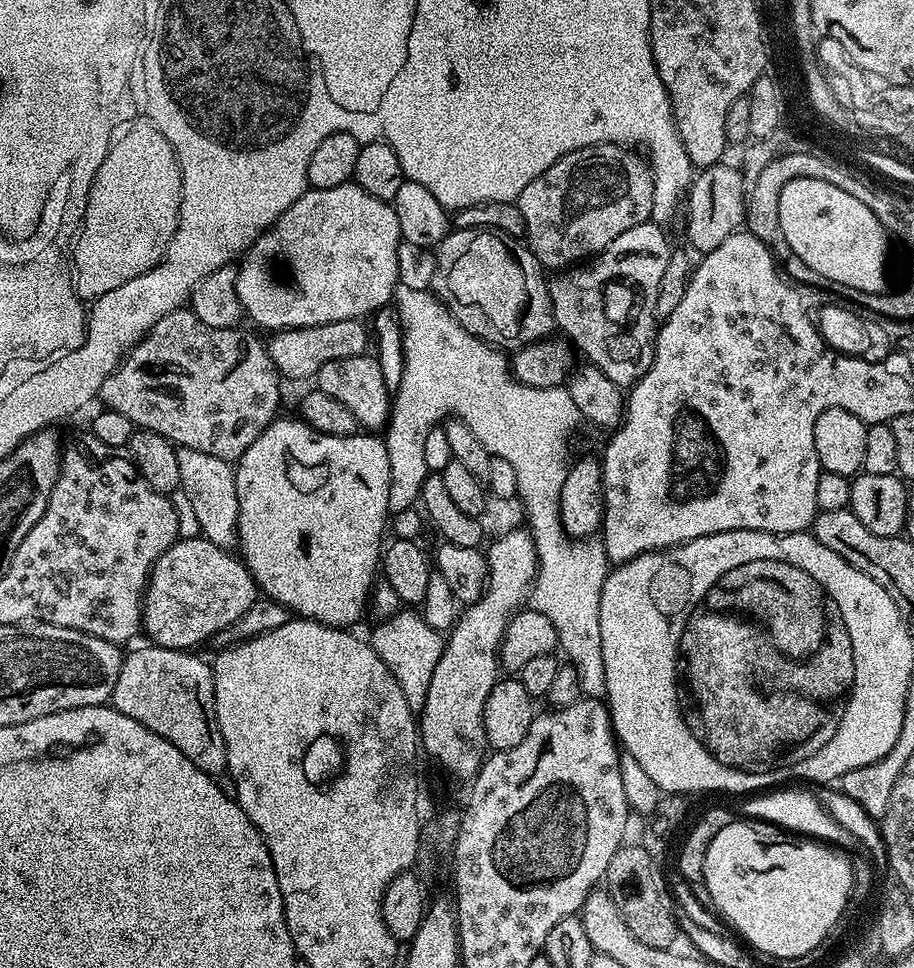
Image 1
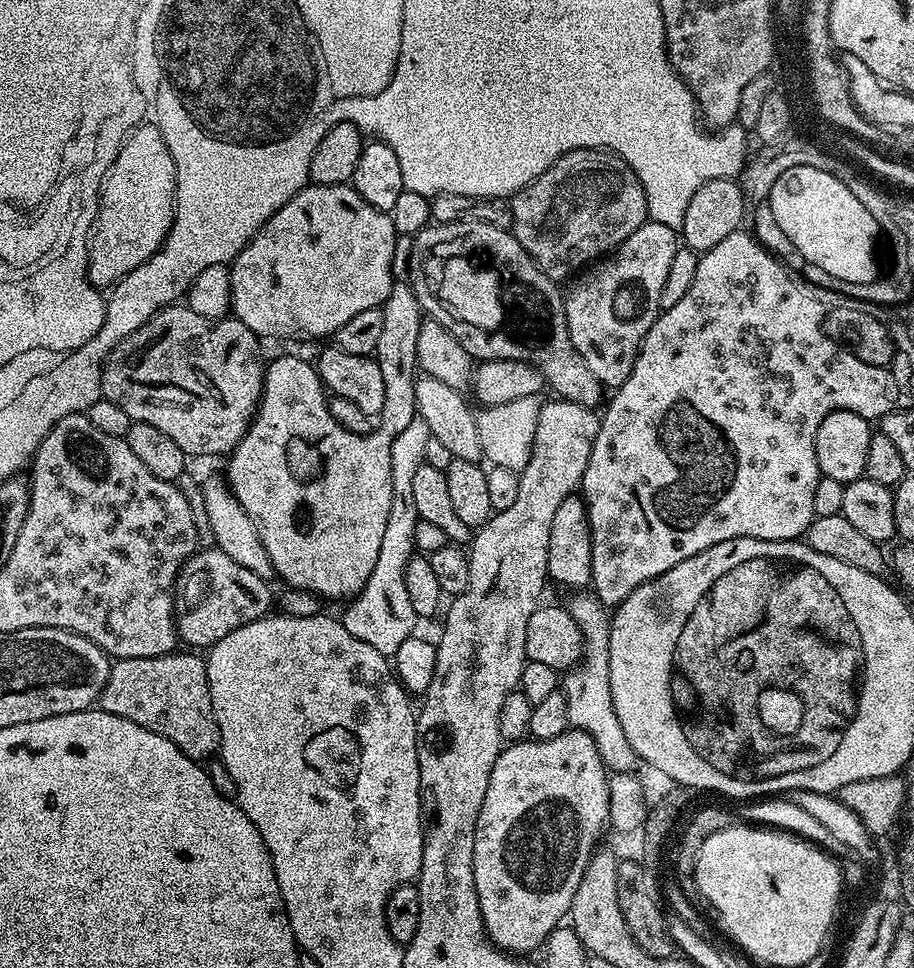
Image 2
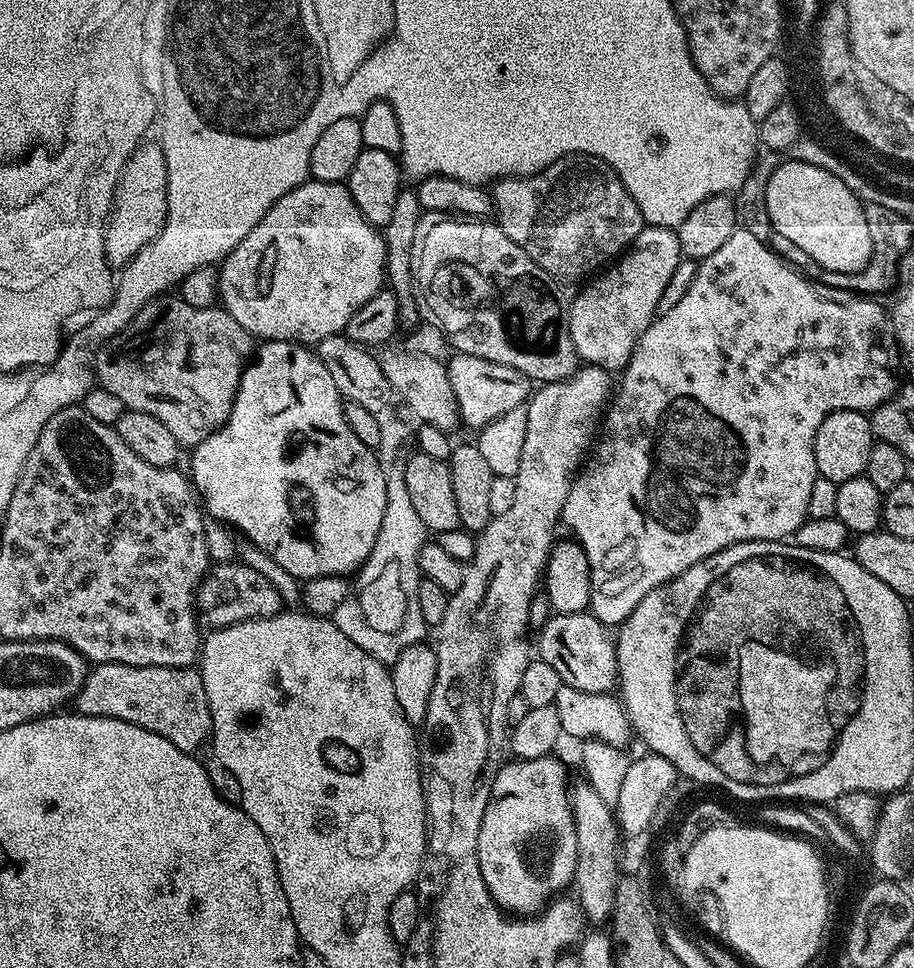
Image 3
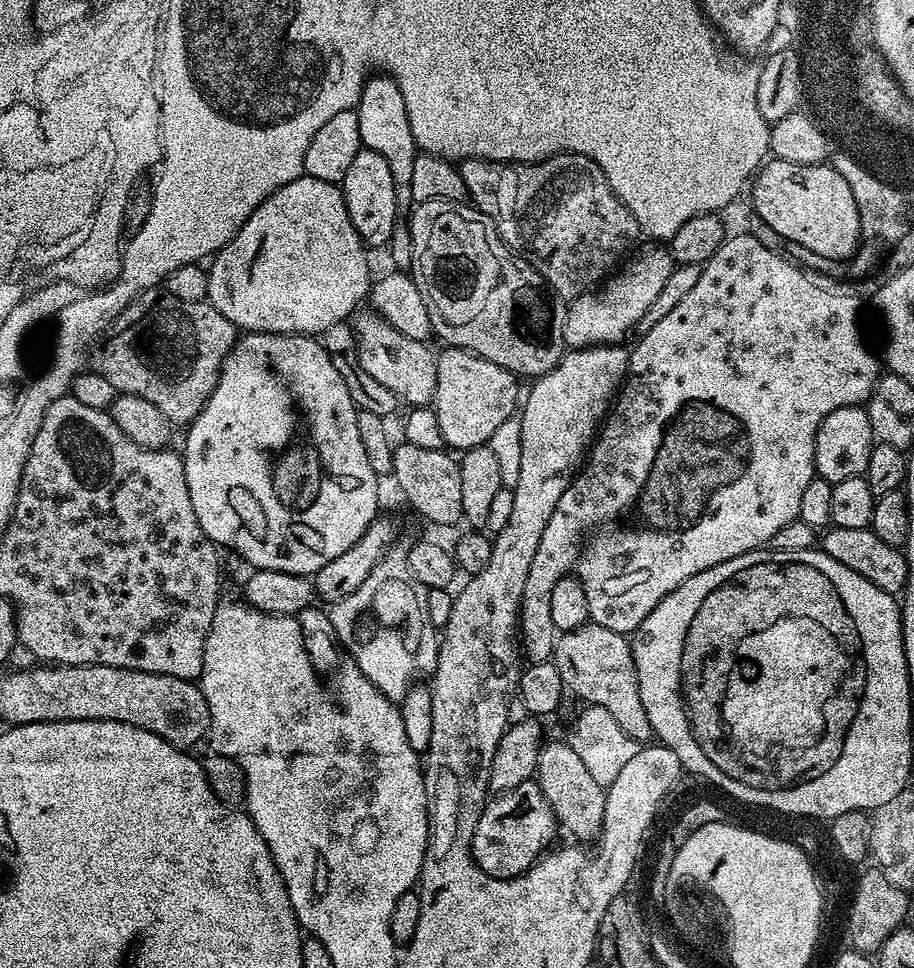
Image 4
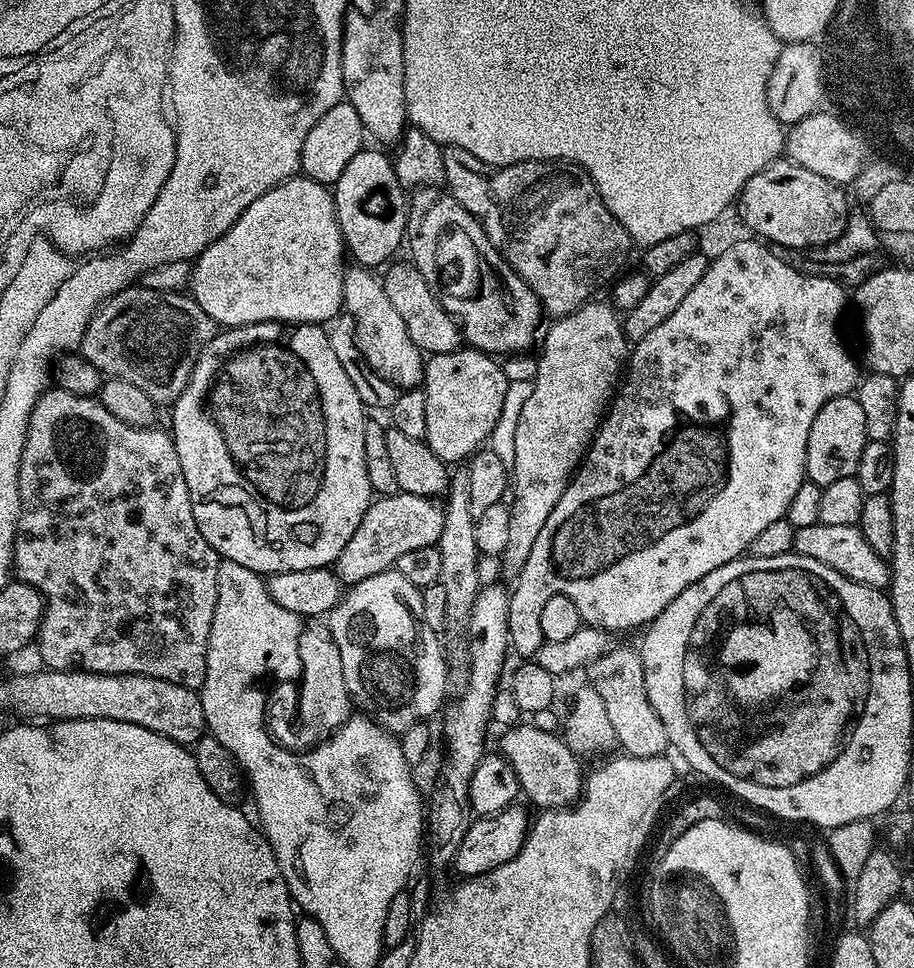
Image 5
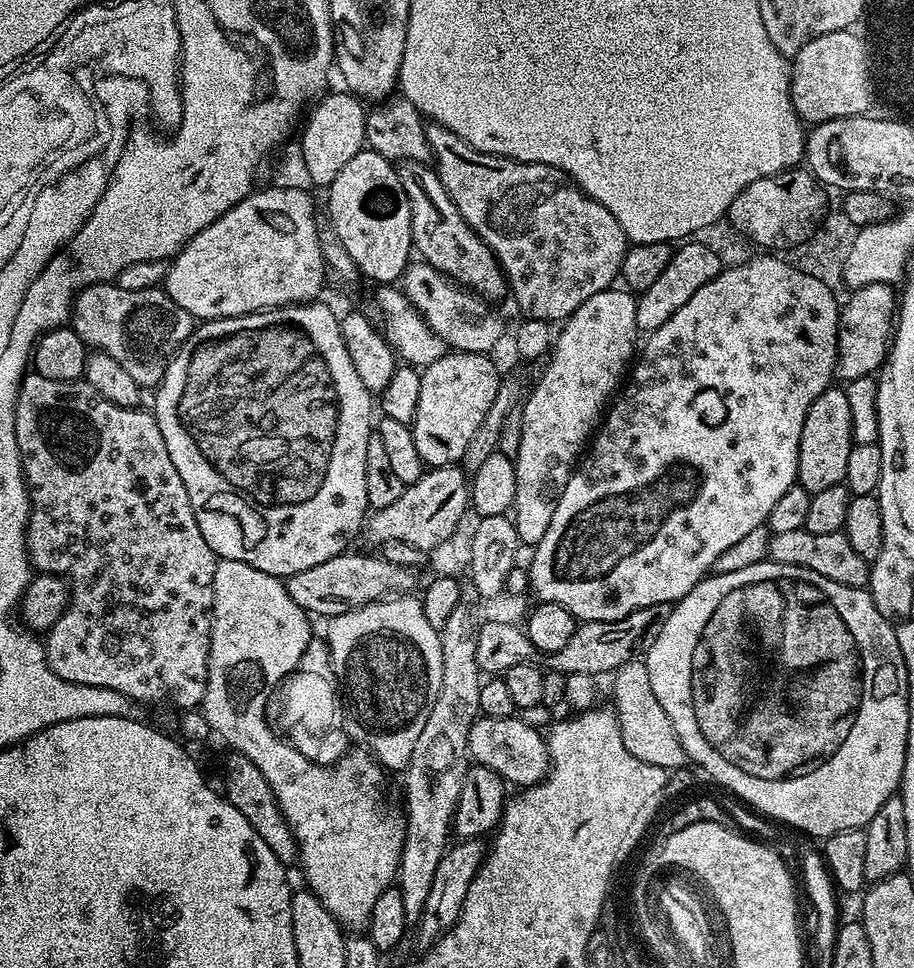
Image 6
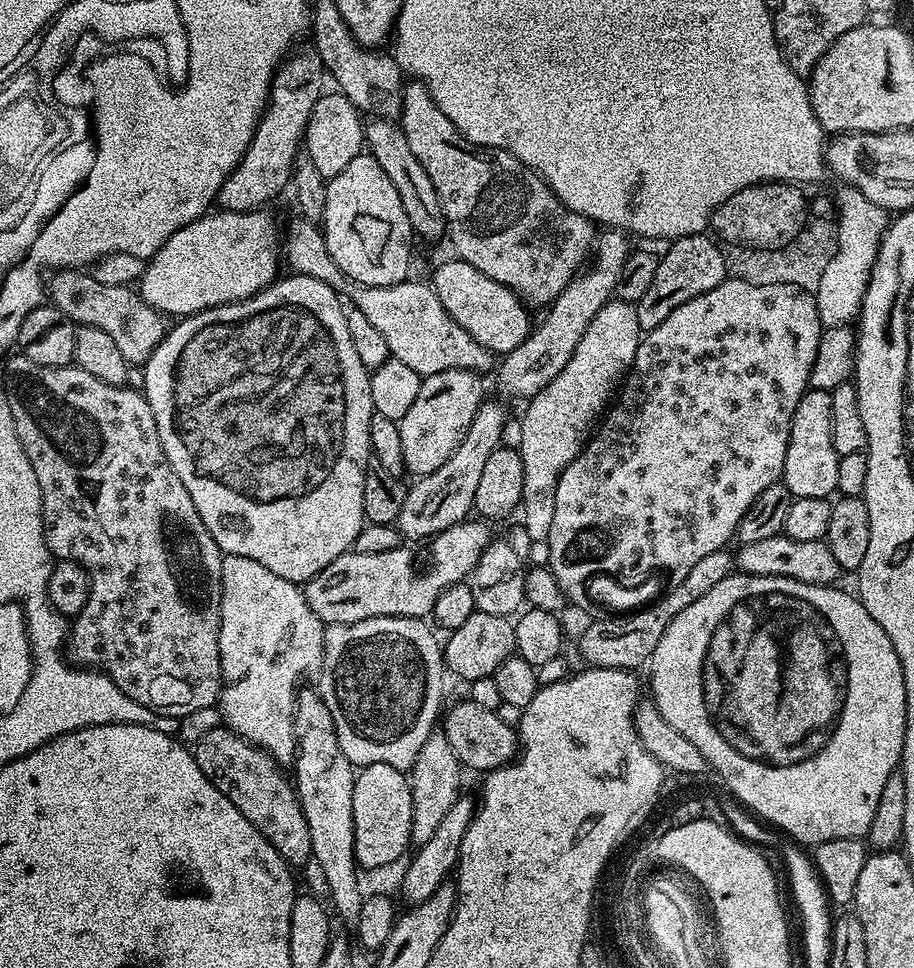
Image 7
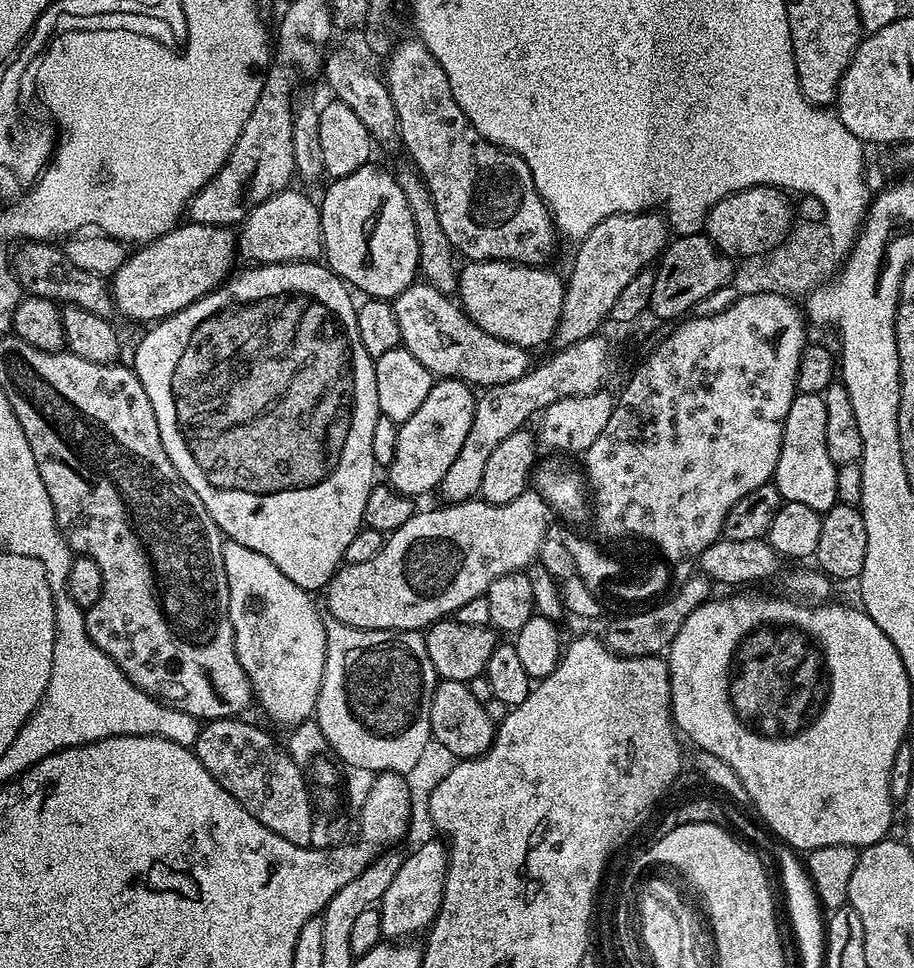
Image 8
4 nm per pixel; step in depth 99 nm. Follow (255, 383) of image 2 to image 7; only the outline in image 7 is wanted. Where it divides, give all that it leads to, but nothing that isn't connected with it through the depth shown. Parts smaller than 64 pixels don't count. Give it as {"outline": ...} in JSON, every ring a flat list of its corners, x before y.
{"outline":[[84,270,57,271,53,275,56,277,49,279,46,284,51,303,77,326,86,324,106,330,106,334,114,338,118,350,122,350,122,358,126,358,129,365,143,365,166,334,165,317,158,309,149,306,135,287,123,284,106,286,106,282,98,282,95,275,88,273,87,276,86,273]]}

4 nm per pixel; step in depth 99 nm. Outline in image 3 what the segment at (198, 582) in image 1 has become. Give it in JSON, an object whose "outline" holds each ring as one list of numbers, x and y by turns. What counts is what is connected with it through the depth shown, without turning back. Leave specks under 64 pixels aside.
{"outline":[[233,562,228,564,217,564,205,576,200,588,196,591,196,614,201,625,215,630,225,628,231,624,237,624,243,620,261,620,277,616,282,611,282,605,278,590,274,588,257,570,250,569,243,562]]}

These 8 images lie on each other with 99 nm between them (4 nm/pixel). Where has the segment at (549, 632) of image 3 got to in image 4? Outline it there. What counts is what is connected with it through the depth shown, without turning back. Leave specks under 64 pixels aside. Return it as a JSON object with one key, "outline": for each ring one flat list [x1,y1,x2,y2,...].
{"outline":[[591,622,559,633,554,640,554,663,571,695,573,692,585,705,608,710,630,738,639,742,653,739,650,718,646,718,646,706,642,706,642,694,638,694,632,645,625,633,606,630,606,626]]}

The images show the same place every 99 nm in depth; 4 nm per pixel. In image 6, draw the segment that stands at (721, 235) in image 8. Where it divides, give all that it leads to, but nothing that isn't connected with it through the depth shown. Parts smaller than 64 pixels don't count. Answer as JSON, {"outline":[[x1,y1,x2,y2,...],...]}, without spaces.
{"outline":[[803,167,775,172,772,176,750,182,750,186,730,202,726,219,734,230,749,232,763,244,784,245,802,240,815,223,816,216,826,211,823,191,820,181]]}

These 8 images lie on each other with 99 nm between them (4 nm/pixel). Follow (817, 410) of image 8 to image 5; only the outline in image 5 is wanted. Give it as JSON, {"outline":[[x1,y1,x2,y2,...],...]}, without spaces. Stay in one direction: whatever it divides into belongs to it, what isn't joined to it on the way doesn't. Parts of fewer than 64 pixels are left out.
{"outline":[[849,394,830,398,822,410,818,410,818,415,814,417,814,422,810,426,810,438,806,442,806,476,813,484,819,488,830,486,830,482,838,482,838,478,850,478,855,476,858,470,858,462,862,462,862,450,868,444,868,431,866,430,866,417,862,410,862,402,858,402,855,395]]}

